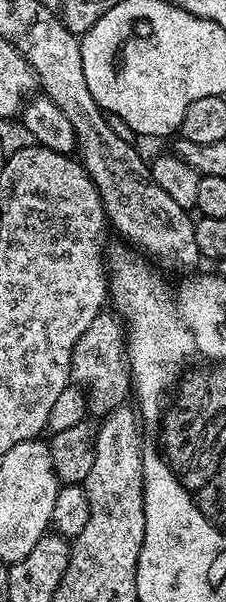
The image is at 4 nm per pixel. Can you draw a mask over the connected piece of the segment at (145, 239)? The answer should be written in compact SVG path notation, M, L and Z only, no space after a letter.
M72 41L70 51L62 51L58 57L34 55L32 51L25 51L22 56L28 65L32 65L41 94L51 99L56 109L60 109L60 113L64 113L72 124L77 150L82 150L80 162L99 191L106 218L113 230L115 227L149 258L176 269L193 270L192 267L202 259L196 246L195 220L190 217L191 212L187 208L176 205L176 201L172 201L172 197L156 185L150 163L142 160L141 153L133 147L134 143L123 139L112 129L111 120L98 107L96 98L88 89L81 61L81 42Z

